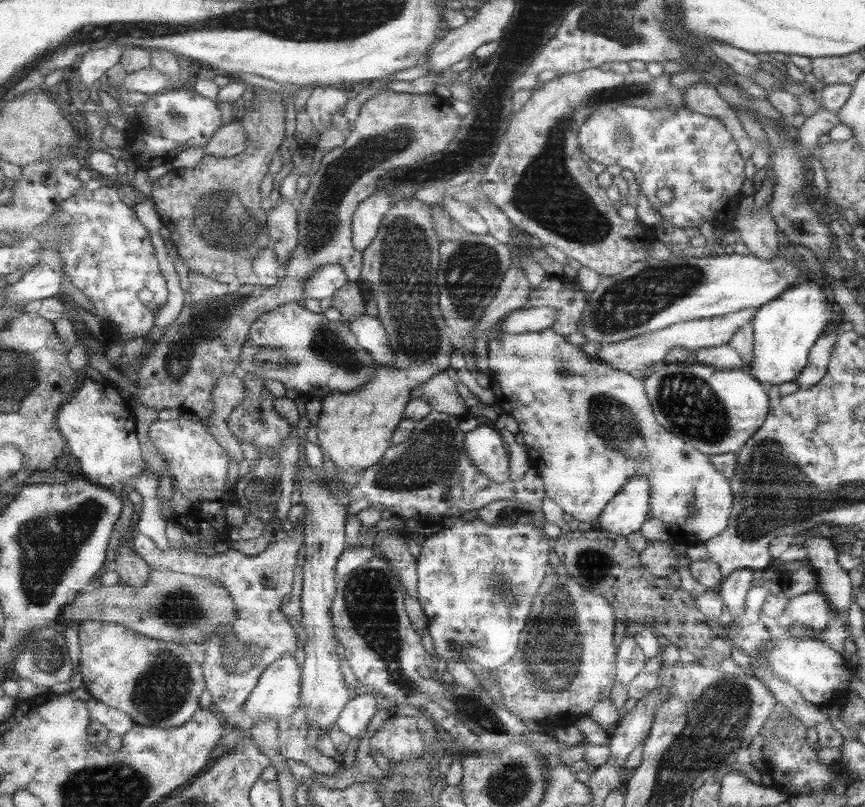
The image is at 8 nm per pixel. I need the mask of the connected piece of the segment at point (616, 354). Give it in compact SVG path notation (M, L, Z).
M756 309L740 310L740 312L724 314L722 317L716 316L714 318L704 318L704 320L676 322L676 324L670 324L668 328L646 332L628 340L604 343L602 344L602 349L600 349L600 352L594 359L605 362L612 368L629 372L632 375L641 375L642 373L648 373L658 363L664 362L666 353L674 347L692 352L696 349L712 348L728 344L740 327L752 323L756 313Z

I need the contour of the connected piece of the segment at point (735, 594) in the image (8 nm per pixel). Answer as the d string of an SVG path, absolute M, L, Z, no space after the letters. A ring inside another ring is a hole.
M749 568L735 570L723 577L716 588L734 620L743 613L745 596L752 586L752 574Z

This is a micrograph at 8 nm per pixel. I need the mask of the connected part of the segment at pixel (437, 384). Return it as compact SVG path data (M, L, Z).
M441 371L429 380L421 390L424 400L428 400L438 414L447 414L462 418L468 412L468 406L460 393L458 377L453 371Z

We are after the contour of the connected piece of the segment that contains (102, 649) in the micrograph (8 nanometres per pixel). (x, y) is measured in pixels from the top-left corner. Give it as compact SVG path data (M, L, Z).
M85 620L79 626L82 648L81 672L84 685L98 701L132 715L136 722L154 728L178 728L188 724L203 707L202 696L207 691L203 664L195 659L191 648L176 641L156 640L128 625L99 620Z

